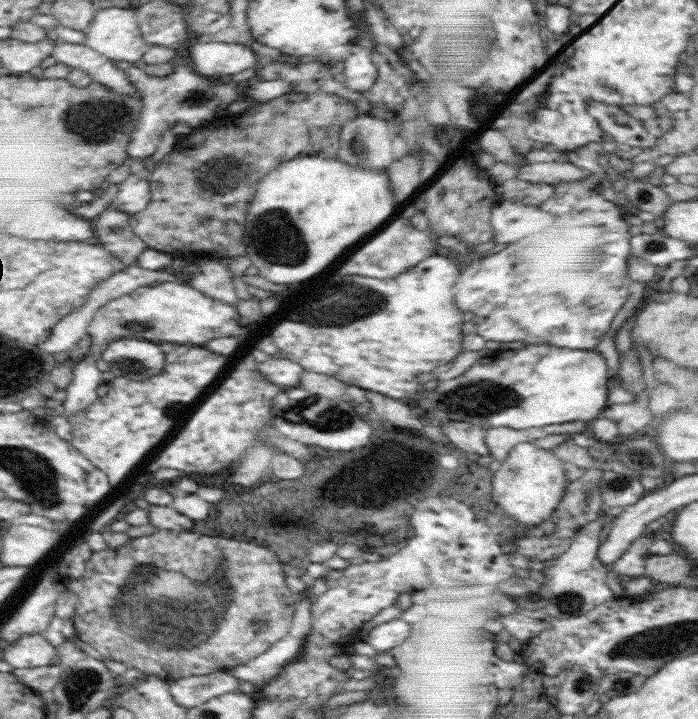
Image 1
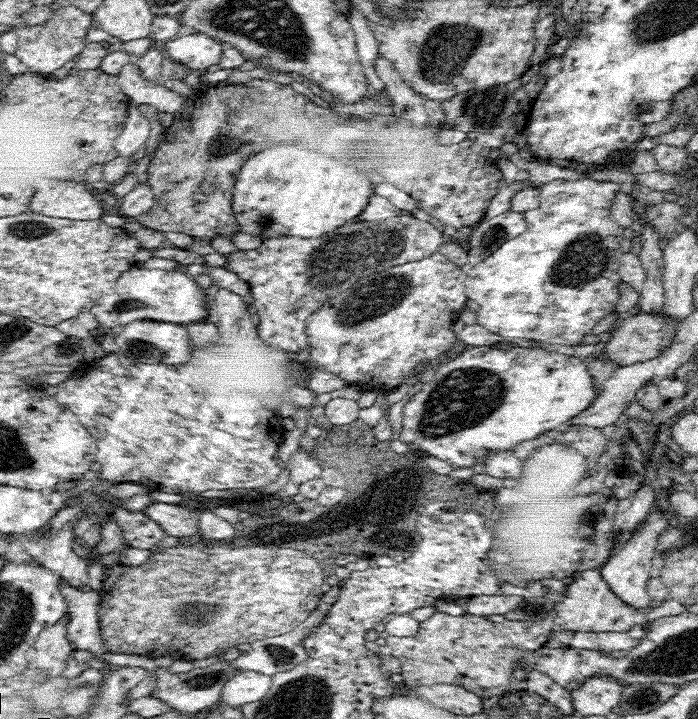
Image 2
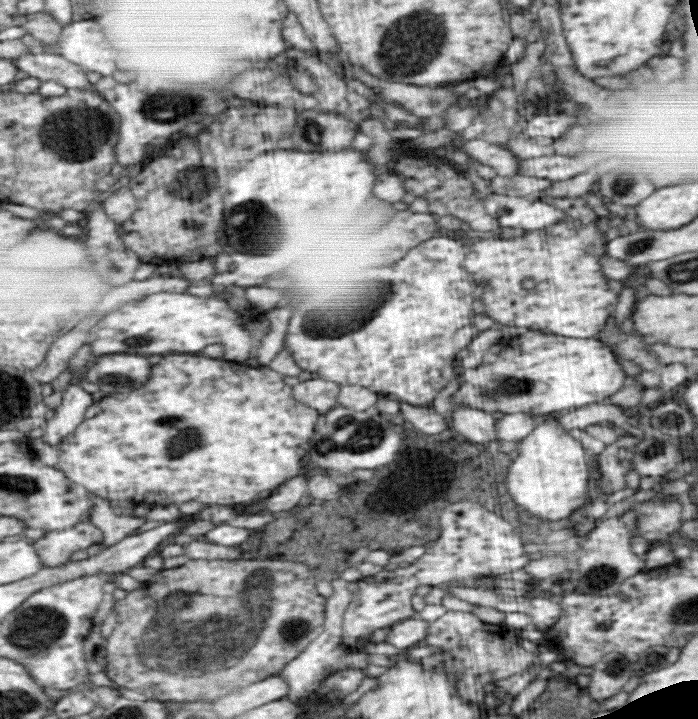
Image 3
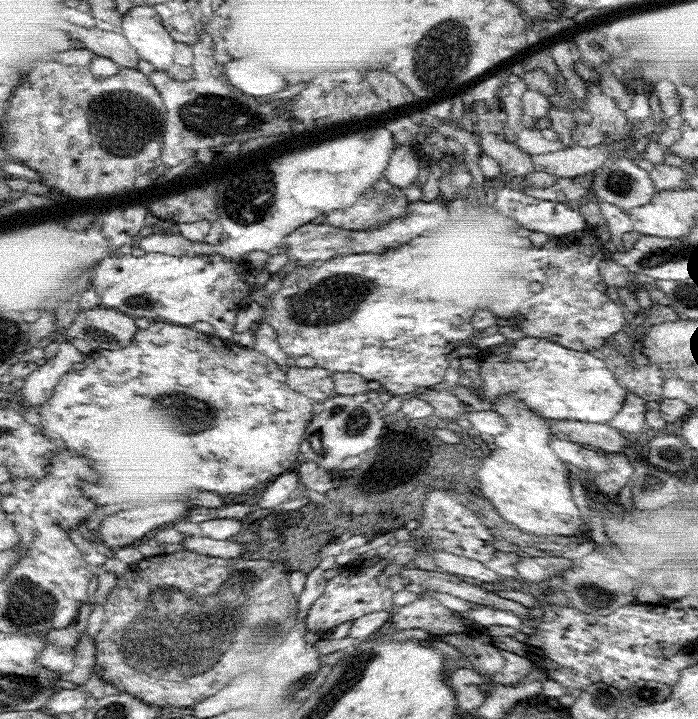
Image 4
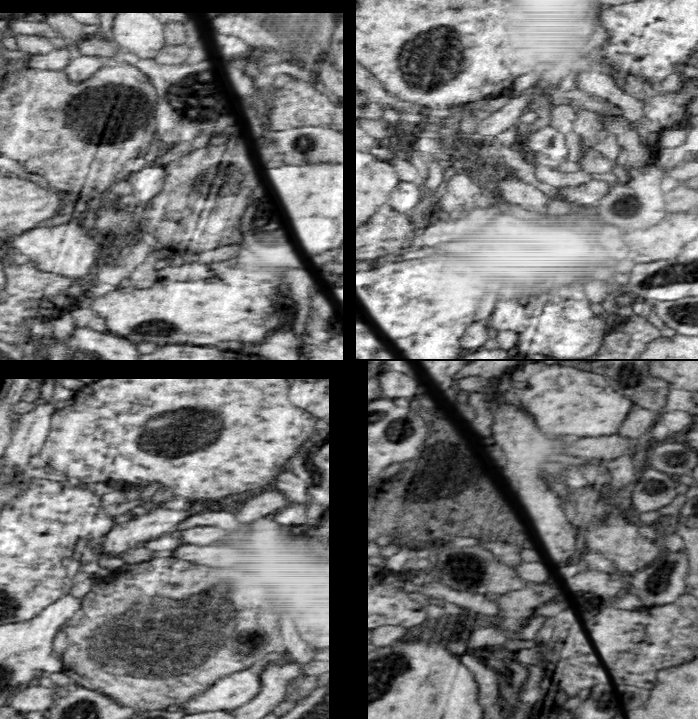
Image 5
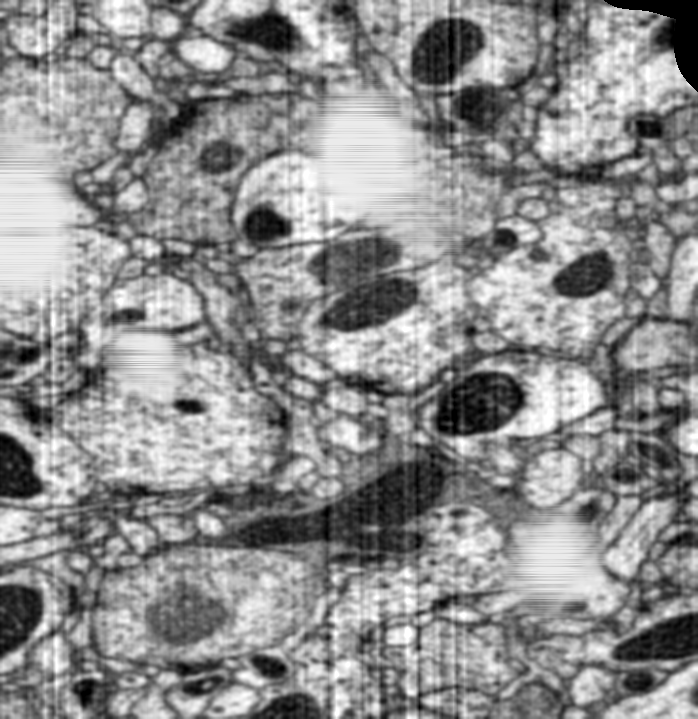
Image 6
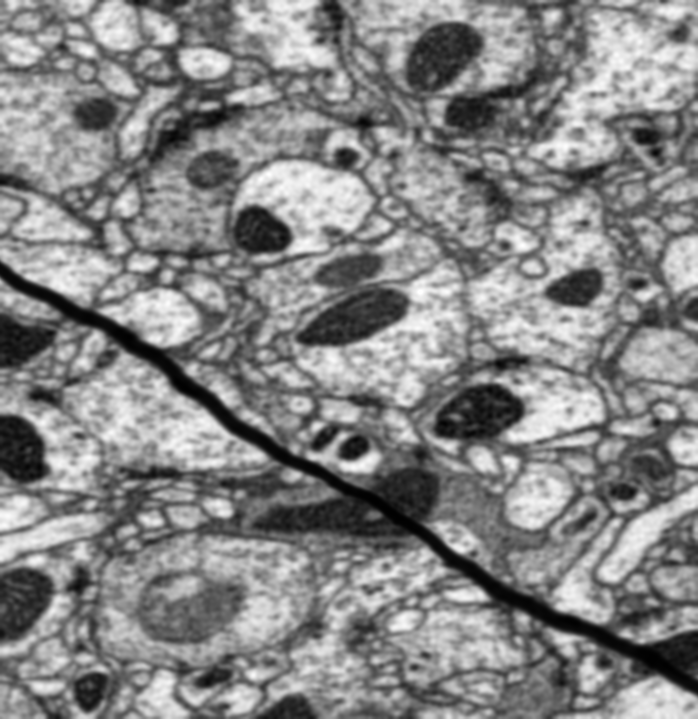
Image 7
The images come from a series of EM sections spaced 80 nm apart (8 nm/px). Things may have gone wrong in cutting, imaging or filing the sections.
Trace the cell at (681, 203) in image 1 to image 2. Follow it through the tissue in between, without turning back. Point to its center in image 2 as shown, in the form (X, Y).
(682, 256)

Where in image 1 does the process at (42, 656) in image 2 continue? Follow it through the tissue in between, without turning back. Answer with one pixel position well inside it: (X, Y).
(32, 651)

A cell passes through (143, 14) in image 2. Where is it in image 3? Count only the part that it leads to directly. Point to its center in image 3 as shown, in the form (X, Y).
(83, 43)

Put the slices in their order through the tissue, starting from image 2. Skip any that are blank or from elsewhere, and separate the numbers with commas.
2, 6, 7, 1, 3, 4, 5

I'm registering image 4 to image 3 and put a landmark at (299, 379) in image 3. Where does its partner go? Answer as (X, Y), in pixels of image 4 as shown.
(290, 365)

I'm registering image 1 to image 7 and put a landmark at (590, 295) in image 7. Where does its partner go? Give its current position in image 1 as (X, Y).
(602, 261)

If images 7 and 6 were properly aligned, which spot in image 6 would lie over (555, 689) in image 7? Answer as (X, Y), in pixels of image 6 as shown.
(545, 706)

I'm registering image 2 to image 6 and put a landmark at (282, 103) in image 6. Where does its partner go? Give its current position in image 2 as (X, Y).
(276, 92)

